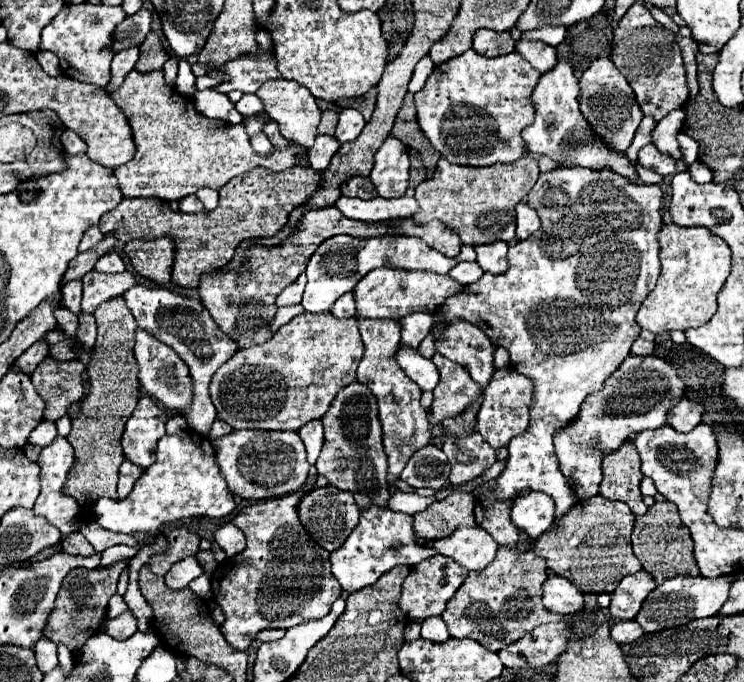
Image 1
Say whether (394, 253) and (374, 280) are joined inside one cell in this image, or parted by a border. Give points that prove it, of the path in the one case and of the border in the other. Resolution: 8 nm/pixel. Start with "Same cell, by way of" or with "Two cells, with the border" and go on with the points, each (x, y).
Two cells, with the border (353, 291), (357, 283), (369, 271), (381, 267), (396, 267), (397, 269), (409, 271), (423, 270), (449, 274)

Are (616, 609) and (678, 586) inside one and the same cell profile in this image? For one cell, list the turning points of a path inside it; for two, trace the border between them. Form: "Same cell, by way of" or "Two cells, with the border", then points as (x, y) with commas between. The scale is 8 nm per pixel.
Two cells, with the border (636, 620), (636, 616), (641, 610), (641, 605), (647, 600), (649, 593), (658, 586)

